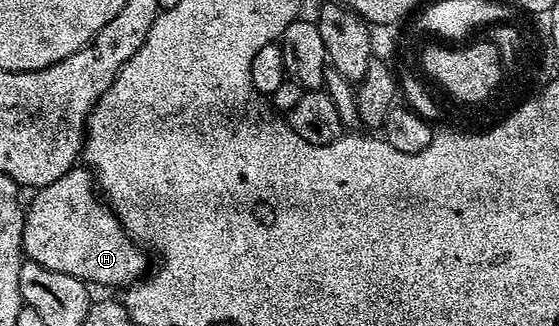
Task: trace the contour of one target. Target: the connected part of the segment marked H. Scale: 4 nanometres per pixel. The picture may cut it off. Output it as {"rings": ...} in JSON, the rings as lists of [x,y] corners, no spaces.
{"rings":[[[86,167],[69,169],[57,182],[49,182],[32,196],[35,197],[26,205],[23,218],[26,259],[57,270],[57,274],[73,274],[73,278],[91,286],[108,284],[122,289],[143,279],[148,271],[148,253],[131,239],[119,217],[101,199],[95,178]]]}

